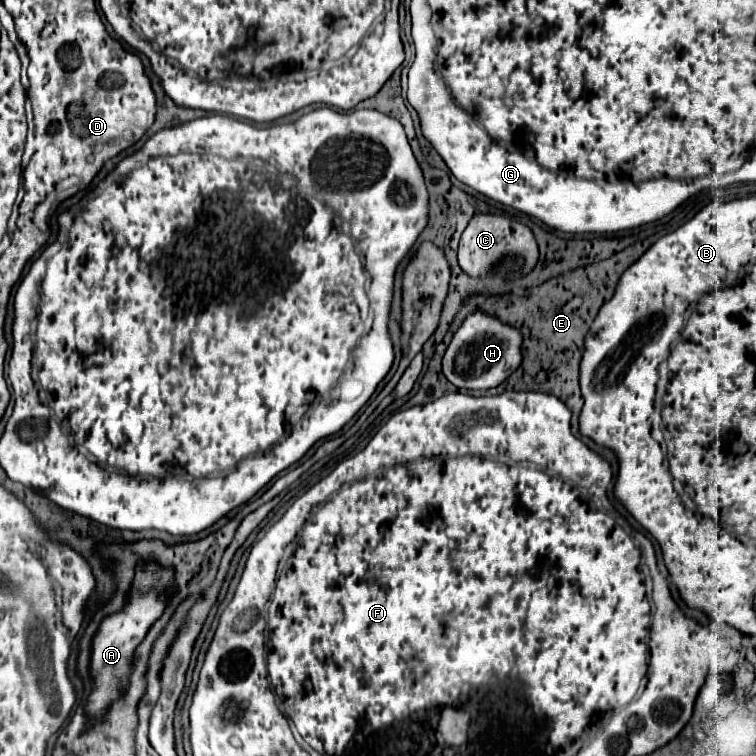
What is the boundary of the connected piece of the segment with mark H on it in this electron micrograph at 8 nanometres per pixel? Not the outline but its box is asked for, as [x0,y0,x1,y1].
[443,310,521,390]

